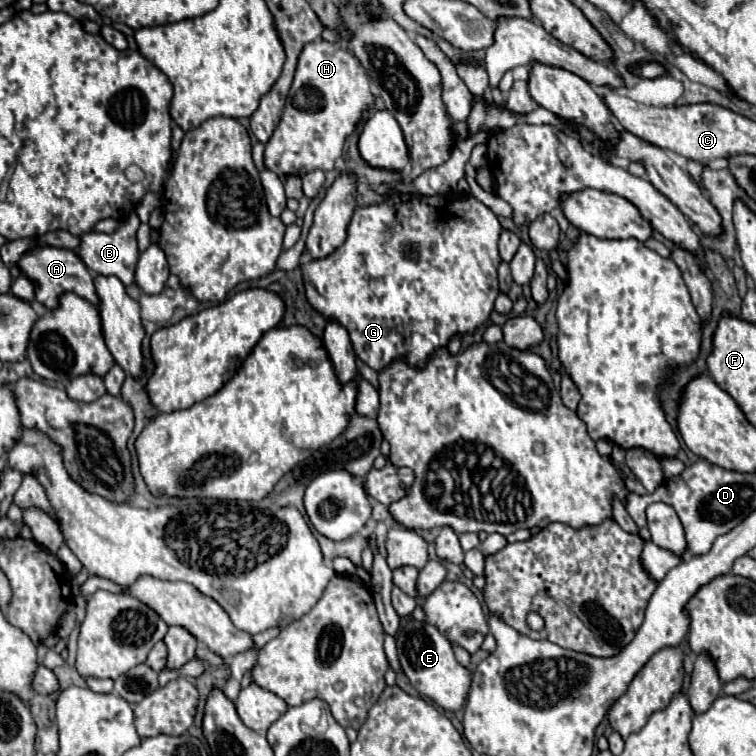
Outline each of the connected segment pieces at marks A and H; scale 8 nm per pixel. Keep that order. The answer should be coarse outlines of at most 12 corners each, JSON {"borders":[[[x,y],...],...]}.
{"borders":[[[37,247],[19,261],[35,299],[59,307],[63,293],[99,305],[95,279],[69,249]],[[337,43],[303,47],[265,145],[277,175],[331,171],[369,77]]]}

